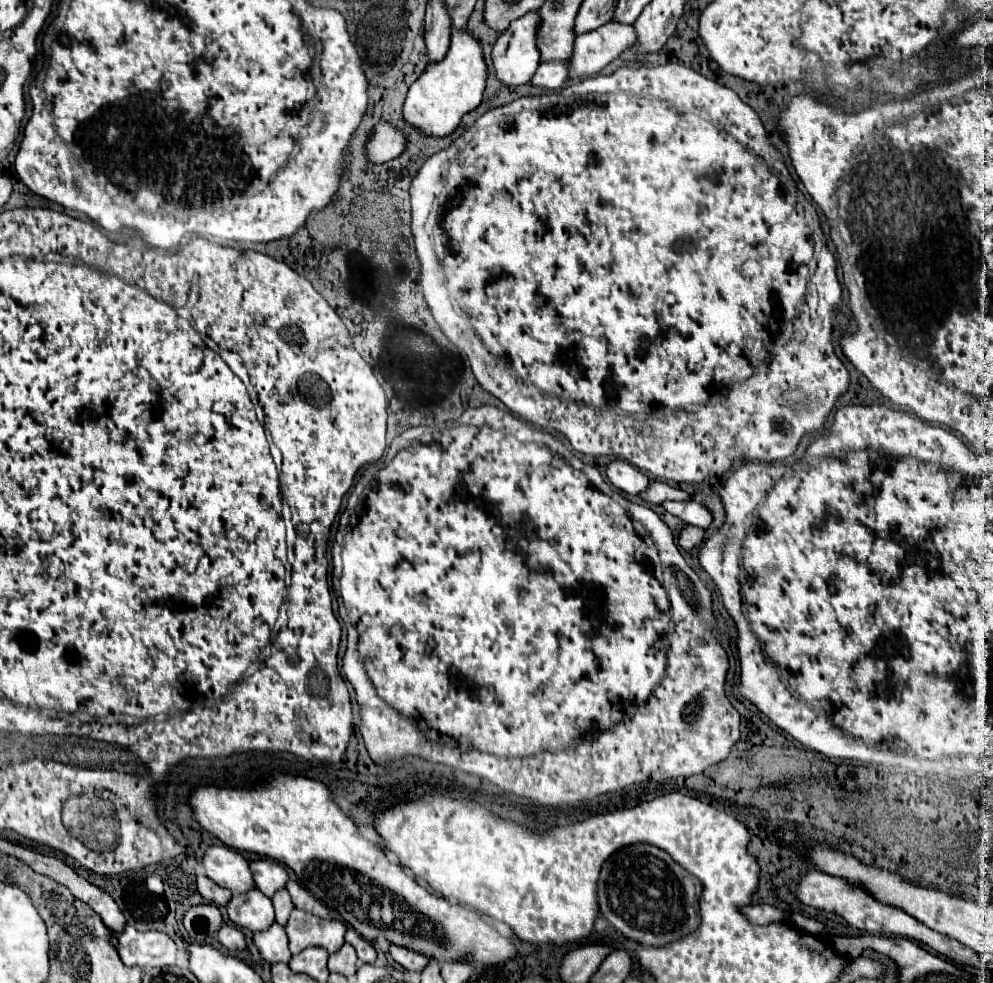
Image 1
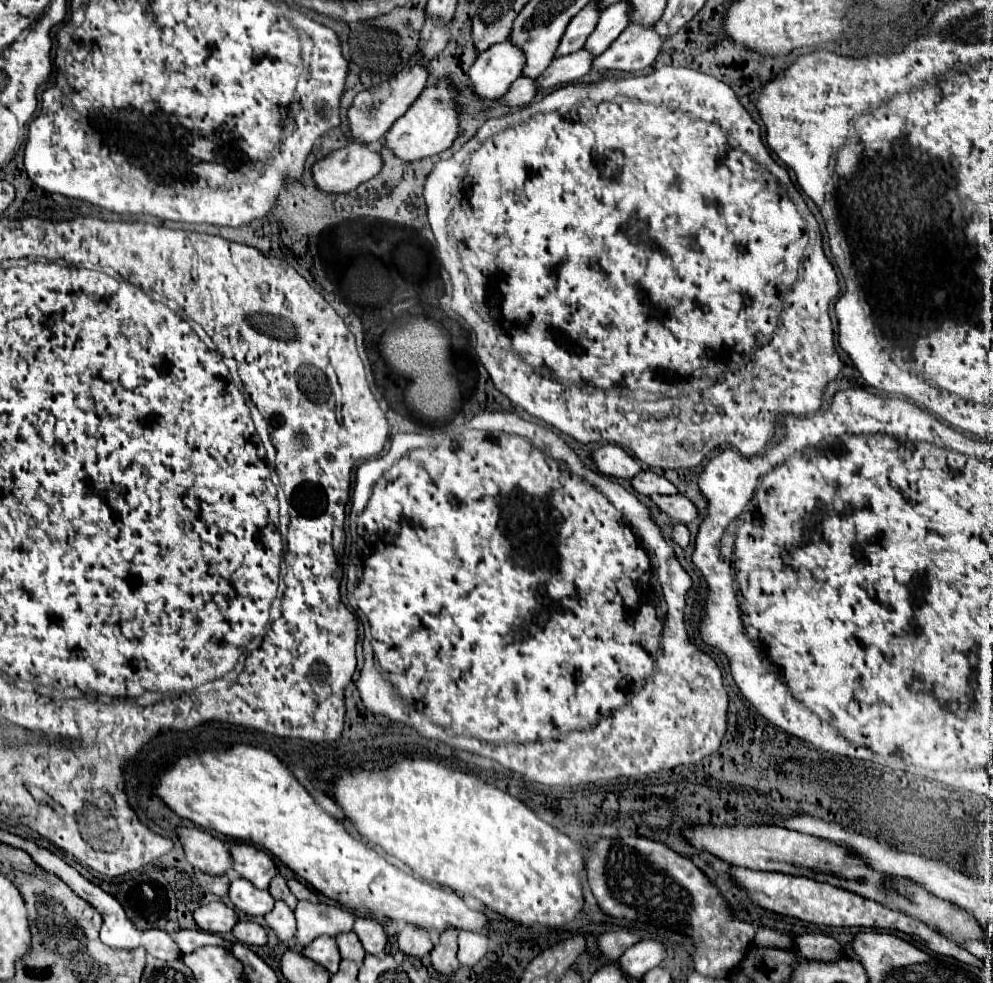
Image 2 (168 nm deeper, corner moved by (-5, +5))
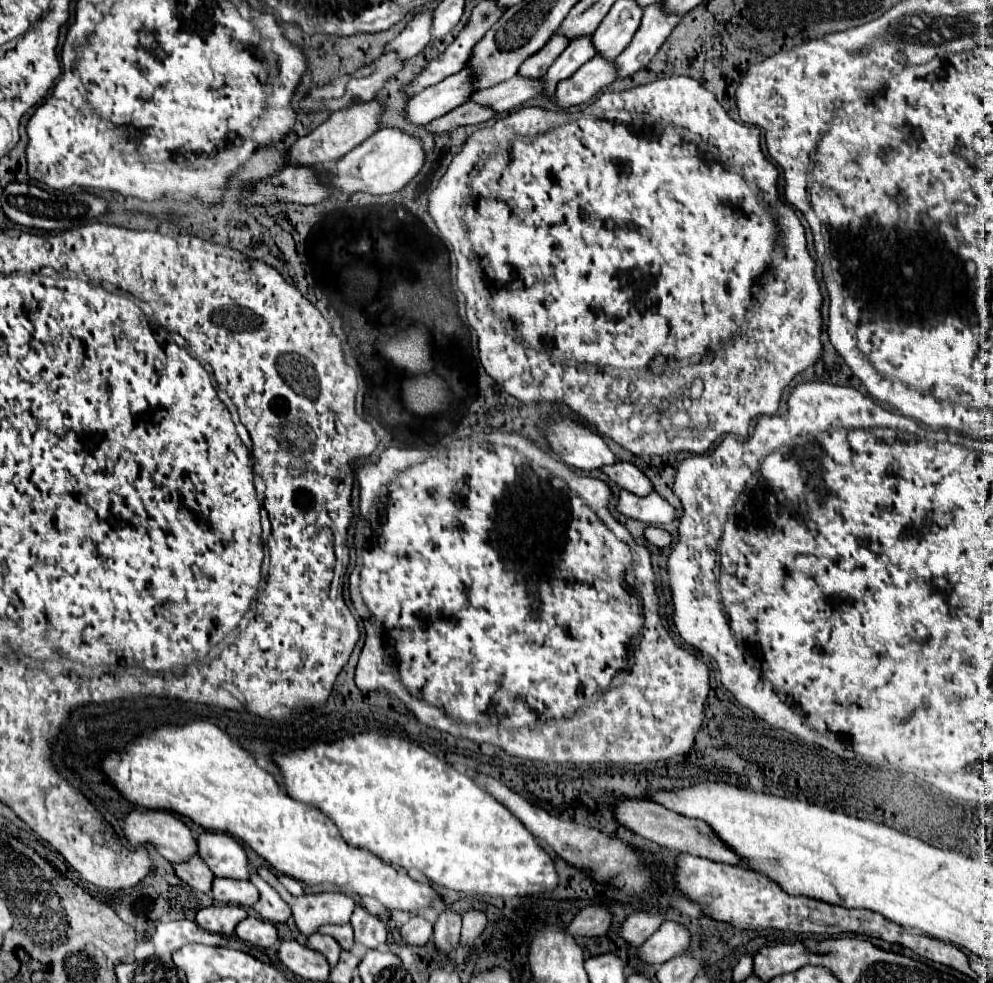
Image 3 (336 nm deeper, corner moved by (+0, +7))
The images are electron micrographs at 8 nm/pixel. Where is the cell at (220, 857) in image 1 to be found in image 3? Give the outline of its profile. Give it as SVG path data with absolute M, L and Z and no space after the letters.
M130 810L124 816L124 838L130 842L130 846L138 848L138 846L152 846L156 848L156 852L160 856L164 856L170 862L184 862L190 856L198 854L198 846L196 846L196 836L190 832L190 828L178 820L174 814L166 812L166 810Z

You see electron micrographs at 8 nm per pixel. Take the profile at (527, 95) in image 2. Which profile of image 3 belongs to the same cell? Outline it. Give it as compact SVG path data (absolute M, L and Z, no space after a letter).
M466 102L466 104L450 110L442 118L426 124L424 128L428 132L434 132L434 134L444 134L444 132L454 132L456 128L462 128L462 126L488 122L490 118L494 118L494 112L490 108L484 108L484 106L474 104L474 102Z

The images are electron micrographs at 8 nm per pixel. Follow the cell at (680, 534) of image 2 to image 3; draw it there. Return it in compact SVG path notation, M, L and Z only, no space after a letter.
M648 526L648 528L644 530L644 538L646 538L650 544L658 546L658 548L664 548L664 546L668 546L668 544L672 542L672 536L670 536L666 530L656 528L656 526Z

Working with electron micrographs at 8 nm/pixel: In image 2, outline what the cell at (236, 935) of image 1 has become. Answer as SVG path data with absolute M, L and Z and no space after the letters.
M239 920L233 928L233 936L237 938L237 942L247 946L261 946L267 942L265 930L251 920Z

